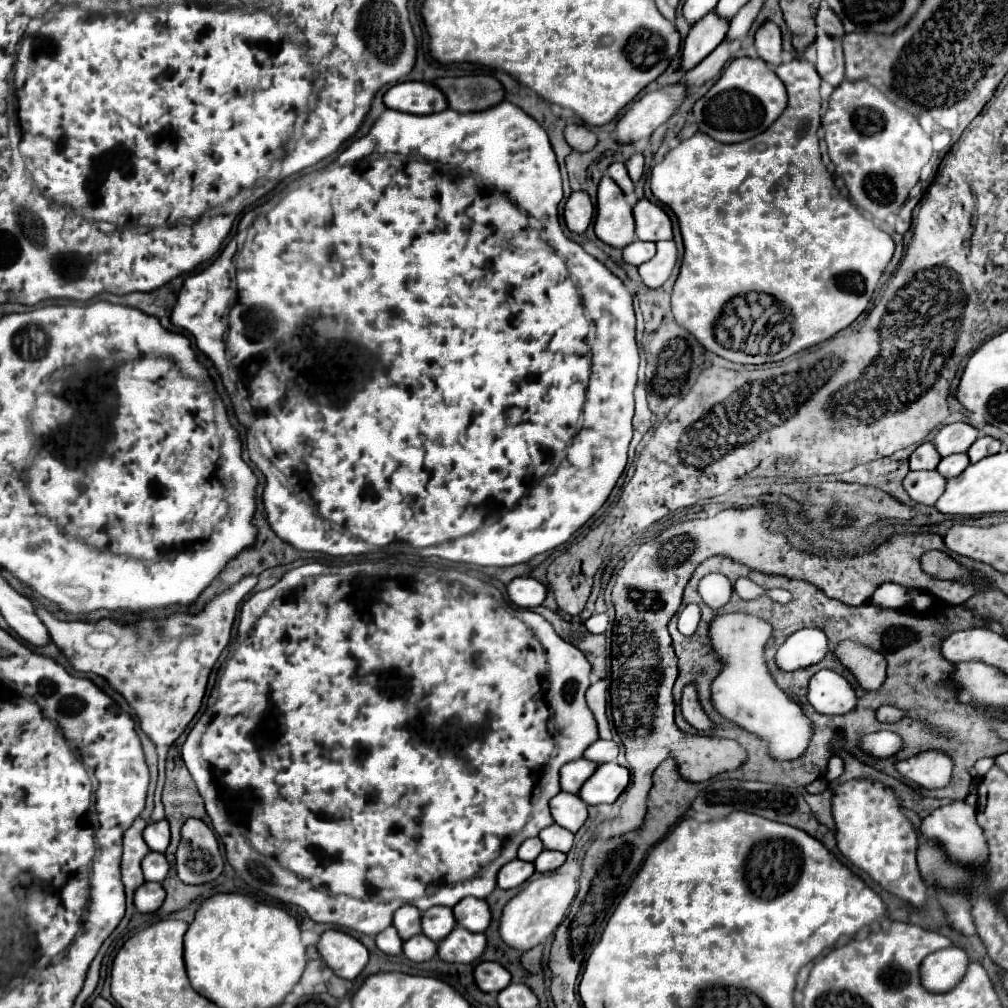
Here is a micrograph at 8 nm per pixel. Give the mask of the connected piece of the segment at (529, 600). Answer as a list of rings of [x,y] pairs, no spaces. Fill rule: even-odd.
[[[515,578],[513,582],[507,584],[507,592],[509,598],[521,608],[541,606],[543,600],[547,598],[547,588],[535,578]]]

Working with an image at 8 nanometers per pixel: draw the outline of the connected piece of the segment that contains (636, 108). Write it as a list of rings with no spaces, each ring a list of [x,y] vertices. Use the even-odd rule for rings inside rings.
[[[681,82],[647,92],[619,120],[617,140],[637,142],[641,138],[649,138],[657,126],[661,126],[665,120],[669,120],[675,114],[675,110],[683,104],[685,98],[687,90]]]

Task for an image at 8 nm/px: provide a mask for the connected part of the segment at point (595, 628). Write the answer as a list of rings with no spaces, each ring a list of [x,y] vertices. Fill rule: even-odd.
[[[593,614],[593,616],[585,622],[585,626],[587,626],[587,630],[593,632],[593,634],[603,634],[605,628],[607,628],[607,622],[609,622],[607,614]]]

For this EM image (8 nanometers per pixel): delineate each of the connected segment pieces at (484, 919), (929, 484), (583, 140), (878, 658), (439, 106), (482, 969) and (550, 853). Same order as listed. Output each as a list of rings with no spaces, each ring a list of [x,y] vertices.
[[[465,898],[455,908],[455,918],[461,928],[467,928],[469,932],[485,932],[491,924],[491,910],[485,900],[477,898]]]
[[[909,472],[907,478],[903,480],[905,490],[909,492],[909,496],[925,506],[935,506],[935,502],[939,500],[941,492],[945,490],[947,480],[937,472]]]
[[[569,124],[565,128],[565,140],[577,152],[589,152],[597,144],[597,136],[585,124]]]
[[[841,642],[835,650],[839,660],[855,674],[857,682],[865,690],[877,690],[885,680],[885,658],[879,652],[873,652],[855,642]]]
[[[401,82],[385,94],[387,108],[409,114],[433,114],[449,108],[445,94],[431,82]]]
[[[481,962],[475,968],[475,982],[483,992],[501,992],[511,984],[511,972],[497,962]]]
[[[543,850],[541,856],[537,856],[537,860],[533,864],[535,864],[535,870],[543,874],[543,872],[557,870],[563,862],[565,862],[565,854],[555,852],[555,850]]]

